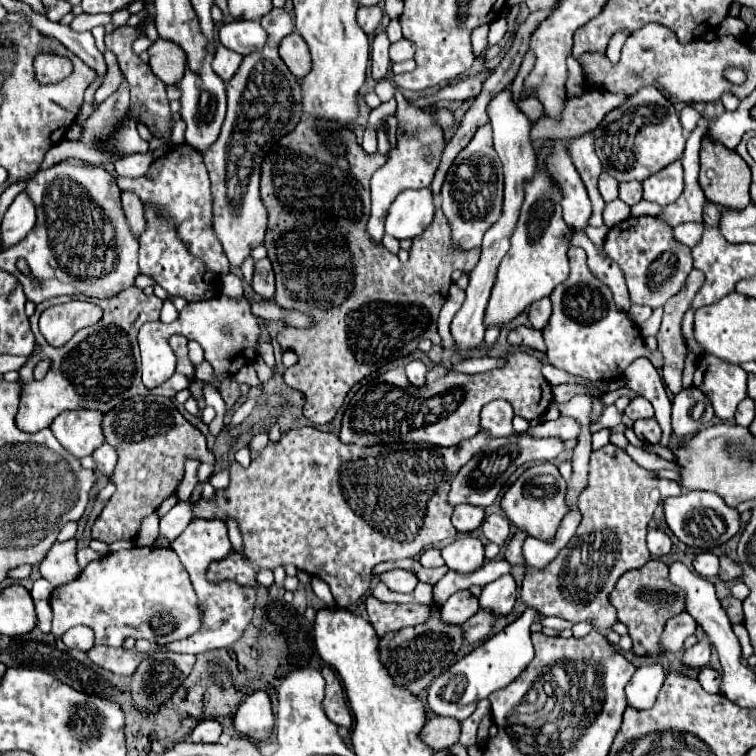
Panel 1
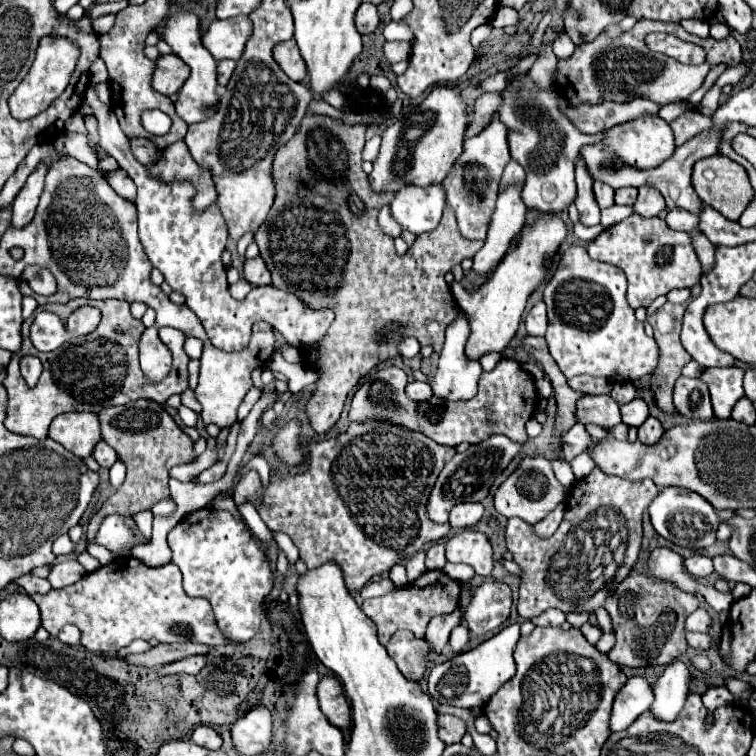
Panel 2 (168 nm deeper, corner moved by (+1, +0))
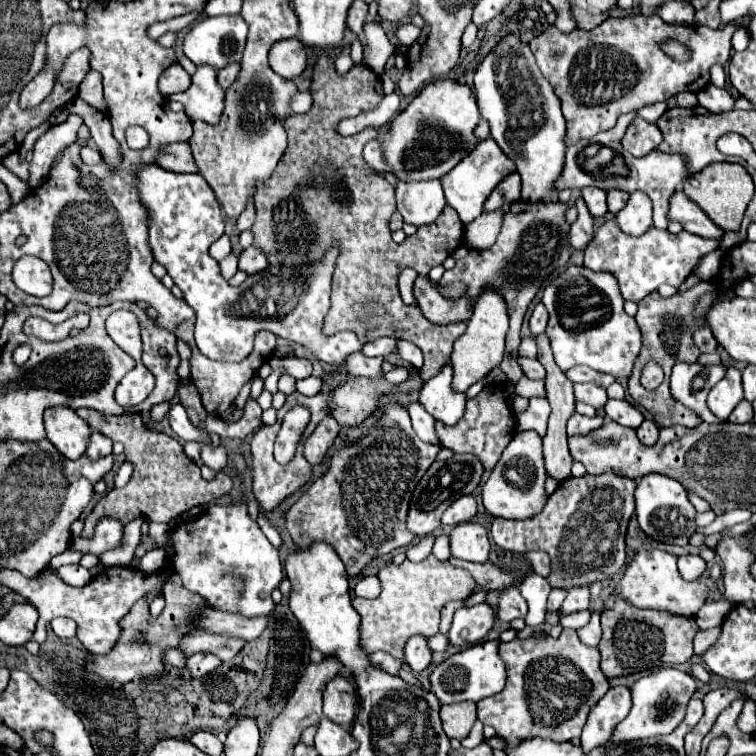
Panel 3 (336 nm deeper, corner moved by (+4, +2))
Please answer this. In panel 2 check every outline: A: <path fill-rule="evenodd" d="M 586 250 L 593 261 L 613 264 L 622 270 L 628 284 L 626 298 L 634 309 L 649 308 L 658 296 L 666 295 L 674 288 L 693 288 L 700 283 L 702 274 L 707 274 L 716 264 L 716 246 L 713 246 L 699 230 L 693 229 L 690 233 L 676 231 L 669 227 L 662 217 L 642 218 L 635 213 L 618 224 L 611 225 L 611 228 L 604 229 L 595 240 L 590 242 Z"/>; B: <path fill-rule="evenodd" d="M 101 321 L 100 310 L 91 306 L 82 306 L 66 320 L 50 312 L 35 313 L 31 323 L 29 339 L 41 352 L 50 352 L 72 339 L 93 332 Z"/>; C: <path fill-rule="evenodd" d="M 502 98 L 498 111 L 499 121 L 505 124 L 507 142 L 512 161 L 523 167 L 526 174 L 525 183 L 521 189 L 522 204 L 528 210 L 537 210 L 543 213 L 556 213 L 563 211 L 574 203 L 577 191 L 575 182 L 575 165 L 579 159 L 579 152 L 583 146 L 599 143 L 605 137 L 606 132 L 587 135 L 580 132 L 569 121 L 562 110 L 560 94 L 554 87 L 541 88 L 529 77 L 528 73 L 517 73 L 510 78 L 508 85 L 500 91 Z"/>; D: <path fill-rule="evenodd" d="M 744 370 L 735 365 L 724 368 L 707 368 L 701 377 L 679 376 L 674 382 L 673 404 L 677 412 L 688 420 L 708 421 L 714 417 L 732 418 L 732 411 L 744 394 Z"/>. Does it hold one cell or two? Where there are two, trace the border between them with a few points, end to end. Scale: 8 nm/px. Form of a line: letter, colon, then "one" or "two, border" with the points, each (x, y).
A: two, border (690, 233), (689, 236), (702, 273)
B: one
C: one
D: two, border (701, 377), (708, 387), (714, 416)

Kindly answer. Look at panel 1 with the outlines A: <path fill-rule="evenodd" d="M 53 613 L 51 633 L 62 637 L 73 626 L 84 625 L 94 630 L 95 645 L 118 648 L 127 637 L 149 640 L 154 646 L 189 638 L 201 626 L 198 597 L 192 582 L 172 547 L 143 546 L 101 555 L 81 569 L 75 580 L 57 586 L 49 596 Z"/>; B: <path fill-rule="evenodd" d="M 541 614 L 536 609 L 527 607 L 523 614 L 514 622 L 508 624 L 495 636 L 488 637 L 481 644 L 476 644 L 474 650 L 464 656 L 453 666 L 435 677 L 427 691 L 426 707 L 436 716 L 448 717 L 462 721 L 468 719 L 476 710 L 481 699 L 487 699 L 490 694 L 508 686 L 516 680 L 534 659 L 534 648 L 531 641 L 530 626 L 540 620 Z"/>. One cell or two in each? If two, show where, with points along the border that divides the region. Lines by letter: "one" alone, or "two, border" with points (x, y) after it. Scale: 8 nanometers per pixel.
A: one
B: one

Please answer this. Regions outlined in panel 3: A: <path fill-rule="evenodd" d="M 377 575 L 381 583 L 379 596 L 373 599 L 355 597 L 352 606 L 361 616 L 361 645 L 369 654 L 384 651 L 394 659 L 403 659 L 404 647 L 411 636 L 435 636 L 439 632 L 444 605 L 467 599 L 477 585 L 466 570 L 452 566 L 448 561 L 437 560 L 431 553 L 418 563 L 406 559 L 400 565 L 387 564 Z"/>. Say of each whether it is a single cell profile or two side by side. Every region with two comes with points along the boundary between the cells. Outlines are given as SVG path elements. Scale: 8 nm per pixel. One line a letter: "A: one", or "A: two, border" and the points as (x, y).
A: one

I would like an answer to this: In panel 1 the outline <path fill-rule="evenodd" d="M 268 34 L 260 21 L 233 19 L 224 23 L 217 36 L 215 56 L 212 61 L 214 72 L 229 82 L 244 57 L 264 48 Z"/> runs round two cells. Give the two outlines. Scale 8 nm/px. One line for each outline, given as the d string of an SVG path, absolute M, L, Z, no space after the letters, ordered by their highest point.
M233 19L224 23L217 36L217 43L245 57L260 52L267 40L268 34L260 21L246 19Z
M217 43L212 68L214 72L227 83L234 77L234 74L236 74L244 57L245 56L239 54L239 52L223 46L222 43Z

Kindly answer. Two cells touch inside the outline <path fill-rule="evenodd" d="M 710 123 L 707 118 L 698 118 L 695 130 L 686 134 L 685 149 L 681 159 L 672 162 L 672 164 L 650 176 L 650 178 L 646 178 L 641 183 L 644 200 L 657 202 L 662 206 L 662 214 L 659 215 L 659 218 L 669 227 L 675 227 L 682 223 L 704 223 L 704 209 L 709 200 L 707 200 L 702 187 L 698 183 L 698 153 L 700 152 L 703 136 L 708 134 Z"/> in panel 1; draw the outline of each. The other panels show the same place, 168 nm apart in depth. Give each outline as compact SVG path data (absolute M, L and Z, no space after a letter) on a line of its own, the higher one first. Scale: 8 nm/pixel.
M700 117L695 130L686 134L685 149L681 156L685 188L675 202L662 207L662 214L659 215L659 218L669 227L682 223L704 223L704 209L709 200L698 183L698 153L703 136L708 134L710 123L707 118Z
M678 159L657 174L642 181L643 198L666 206L675 202L685 188L684 170L681 159Z

